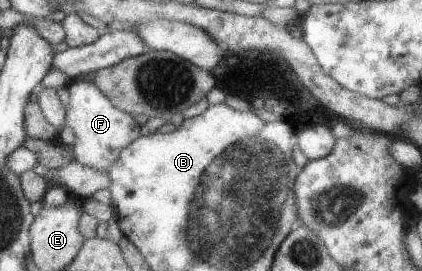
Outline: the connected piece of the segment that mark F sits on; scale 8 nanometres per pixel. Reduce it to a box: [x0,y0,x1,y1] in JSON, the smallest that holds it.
[63,80,140,173]

